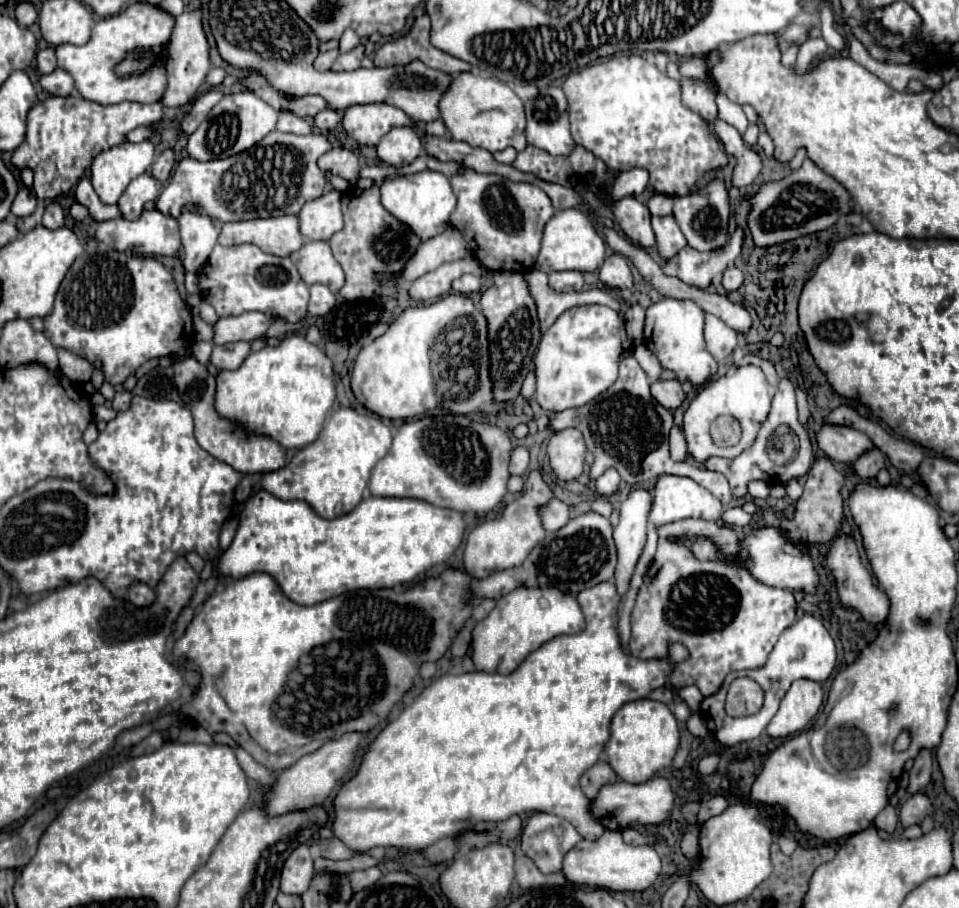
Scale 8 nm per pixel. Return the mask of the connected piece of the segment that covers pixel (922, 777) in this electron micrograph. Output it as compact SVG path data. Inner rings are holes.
M921 750L909 772L909 794L921 792L931 780L931 752Z

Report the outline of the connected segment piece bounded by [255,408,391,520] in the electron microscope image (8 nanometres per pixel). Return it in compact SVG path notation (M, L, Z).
M339 408L325 424L319 438L301 448L287 466L267 472L255 486L255 492L265 488L281 500L305 500L319 516L331 520L339 514L351 512L361 502L373 466L389 452L389 448L391 430L381 418L359 414L353 408Z

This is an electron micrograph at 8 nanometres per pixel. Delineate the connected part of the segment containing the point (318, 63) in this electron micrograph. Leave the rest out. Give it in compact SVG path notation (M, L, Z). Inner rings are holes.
M329 50L329 52L321 52L315 60L315 68L317 70L329 70L333 60L339 56L339 50Z

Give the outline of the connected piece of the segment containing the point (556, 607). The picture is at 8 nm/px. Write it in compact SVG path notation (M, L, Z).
M517 588L497 600L495 608L485 620L481 620L473 630L473 662L477 670L483 672L513 672L529 652L537 650L543 642L555 638L557 634L581 632L585 620L579 604L571 594L557 588Z

